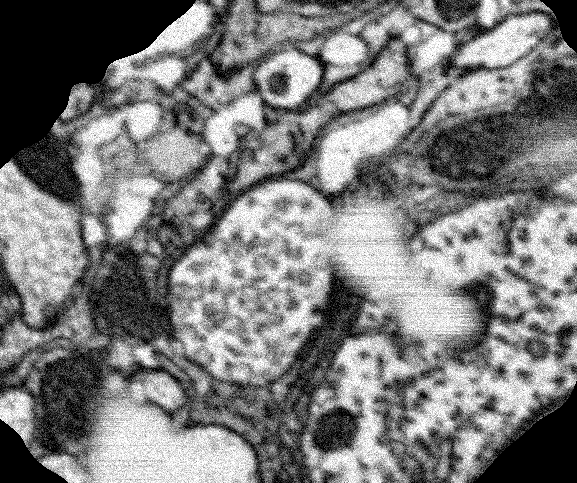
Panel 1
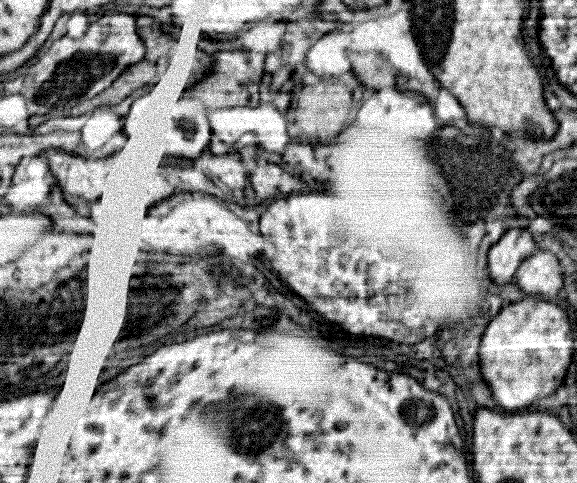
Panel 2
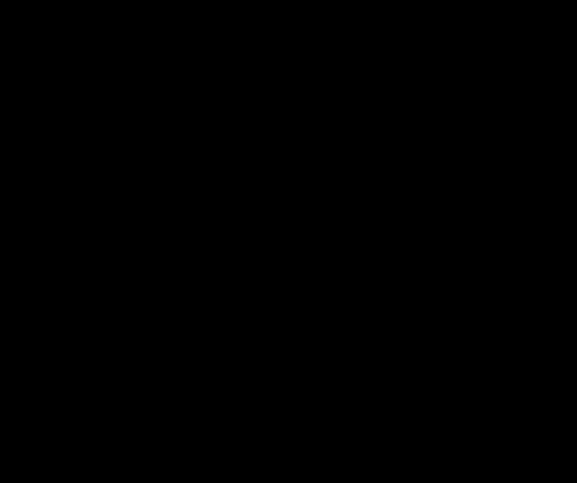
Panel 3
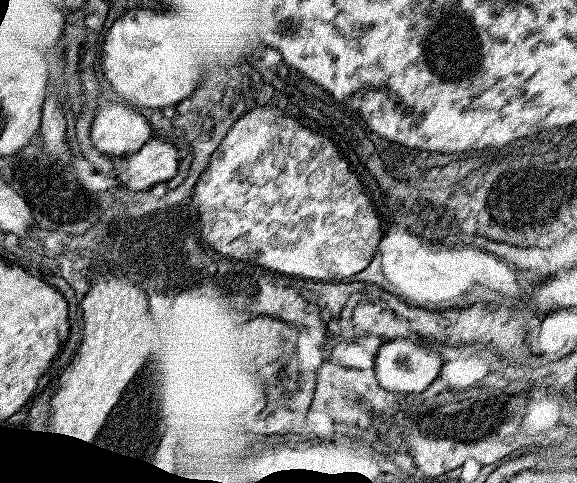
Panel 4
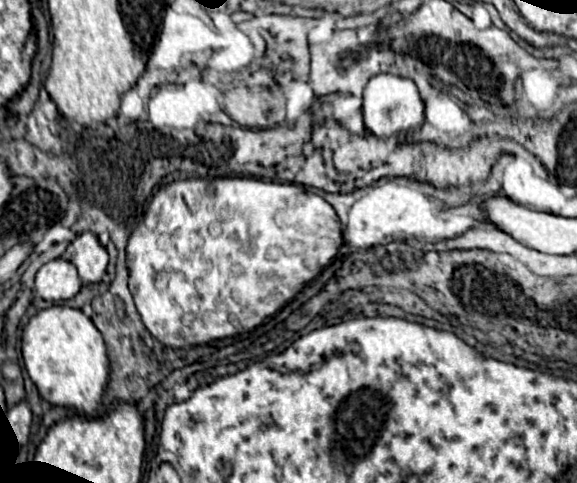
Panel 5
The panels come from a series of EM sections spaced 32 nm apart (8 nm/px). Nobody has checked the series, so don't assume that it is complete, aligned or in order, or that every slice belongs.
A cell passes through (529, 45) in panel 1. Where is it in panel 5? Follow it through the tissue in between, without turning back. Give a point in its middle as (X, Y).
(546, 233)

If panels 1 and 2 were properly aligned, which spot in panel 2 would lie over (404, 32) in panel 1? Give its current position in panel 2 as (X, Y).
(40, 163)

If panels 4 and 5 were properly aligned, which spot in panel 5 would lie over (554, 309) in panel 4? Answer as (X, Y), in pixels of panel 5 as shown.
(512, 203)

